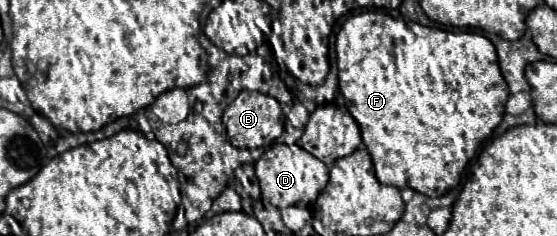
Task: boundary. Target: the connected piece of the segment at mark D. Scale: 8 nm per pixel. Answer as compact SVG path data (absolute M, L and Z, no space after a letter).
M275 143L259 157L259 161L255 163L255 175L261 185L261 197L279 209L303 203L313 205L329 181L329 169L325 167L323 161L313 157L299 145L281 145L281 143Z

